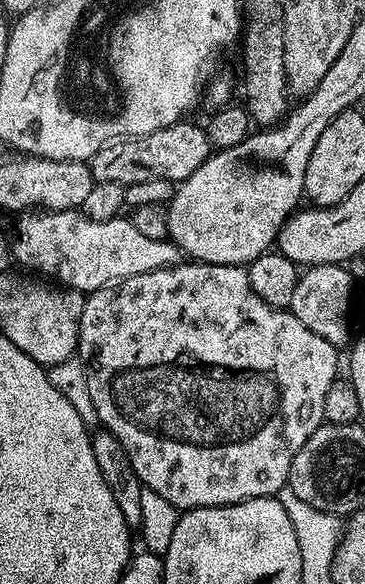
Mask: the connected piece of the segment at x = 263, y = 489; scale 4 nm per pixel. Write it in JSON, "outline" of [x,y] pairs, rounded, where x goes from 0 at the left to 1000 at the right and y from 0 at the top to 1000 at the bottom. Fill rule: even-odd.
{"outline":[[[526,445],[521,450],[463,454],[452,461],[422,461],[386,471],[364,471],[312,488],[293,488],[282,495],[236,503],[227,517],[227,531],[222,533],[222,553],[216,555],[216,594],[211,604],[214,610],[227,613],[230,625],[238,627],[244,676],[255,683],[255,697],[271,712],[268,726],[290,740],[310,743],[321,752],[321,759],[332,759],[342,779],[353,779],[353,793],[364,793],[364,807],[375,807],[381,825],[389,827],[392,836],[430,841],[430,848],[441,848],[441,854],[463,854],[463,861],[474,861],[482,872],[493,875],[545,872],[553,865],[647,865],[652,858],[756,849],[764,839],[786,830],[792,800],[803,793],[814,772],[825,772],[825,765],[836,765],[836,752],[847,752],[847,745],[858,745],[858,738],[868,738],[877,728],[888,726],[890,676],[901,676],[901,663],[932,644],[932,599],[921,592],[904,591],[890,580],[879,580],[879,574],[858,574],[858,567],[847,567],[847,560],[836,560],[836,553],[825,553],[825,546],[814,546],[789,531],[751,529],[737,519],[715,514],[682,485],[674,459],[649,454],[562,454],[556,449],[540,445]]]}

